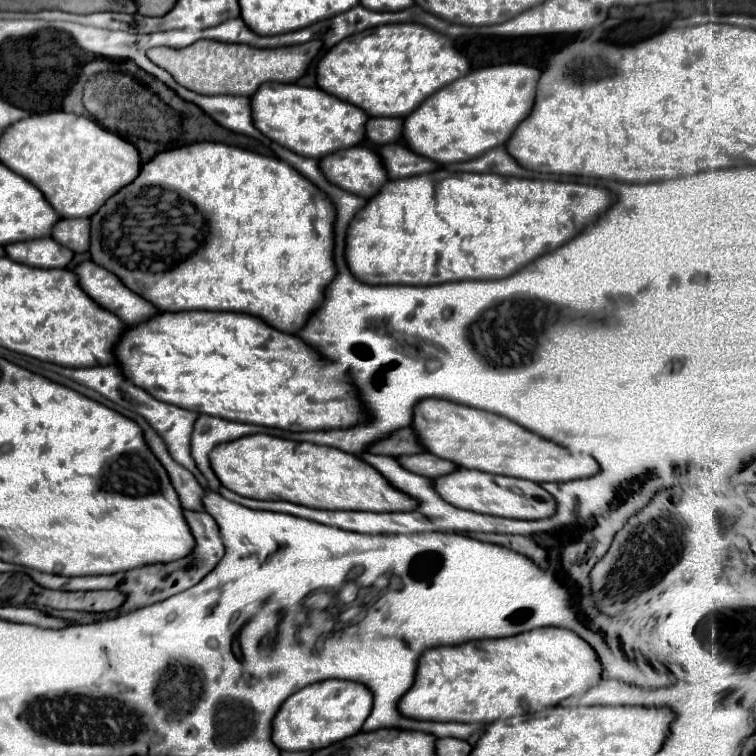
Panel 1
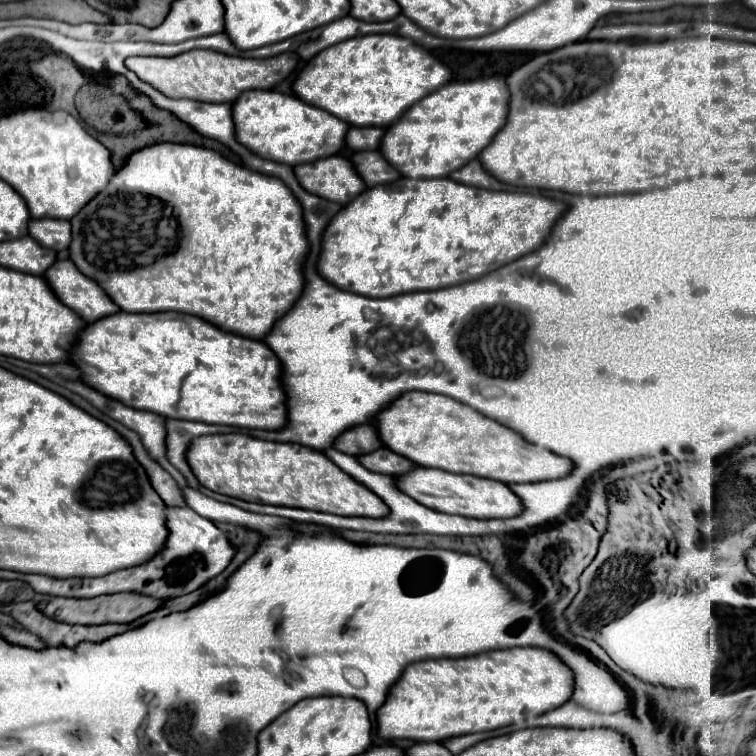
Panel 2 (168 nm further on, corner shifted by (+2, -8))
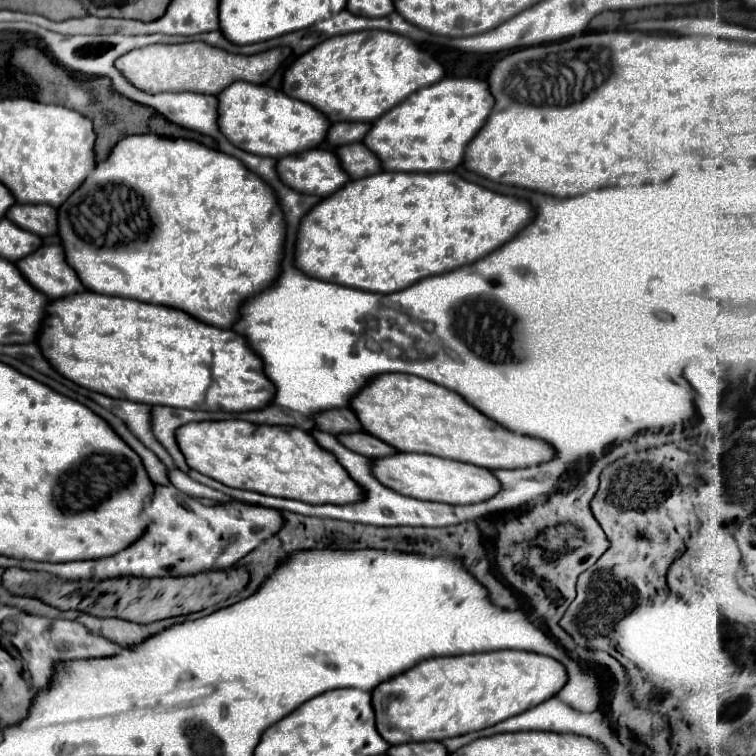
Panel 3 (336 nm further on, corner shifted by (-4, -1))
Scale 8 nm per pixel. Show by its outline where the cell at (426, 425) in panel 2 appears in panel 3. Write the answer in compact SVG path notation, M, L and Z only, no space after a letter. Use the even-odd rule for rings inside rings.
M379 375L365 387L365 393L359 393L359 399L351 401L351 407L359 413L367 433L393 445L397 451L437 455L491 471L533 467L555 457L555 449L543 439L509 431L469 405L459 393L415 375Z

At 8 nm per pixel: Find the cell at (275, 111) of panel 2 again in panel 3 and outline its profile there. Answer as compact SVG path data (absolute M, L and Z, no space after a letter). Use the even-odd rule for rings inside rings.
M237 81L219 93L219 129L227 135L233 145L247 149L249 153L259 153L263 157L287 157L319 147L331 121L323 117L321 111L311 109L313 105L293 99L281 89L267 85L251 85L247 81Z

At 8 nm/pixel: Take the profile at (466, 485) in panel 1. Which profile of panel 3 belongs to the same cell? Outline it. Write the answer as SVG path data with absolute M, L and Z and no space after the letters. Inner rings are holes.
M397 453L397 457L385 457L383 461L373 461L373 475L389 489L423 501L439 501L449 505L473 505L495 497L501 491L501 483L495 475L483 467L441 459L423 453Z

